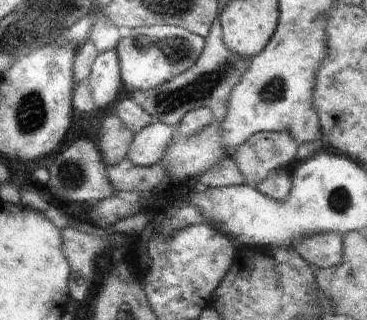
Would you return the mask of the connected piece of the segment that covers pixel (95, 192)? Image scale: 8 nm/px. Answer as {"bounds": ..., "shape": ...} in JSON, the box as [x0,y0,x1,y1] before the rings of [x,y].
{"bounds":[48,139,117,203],"shape":[[[78,139],[66,151],[56,153],[50,158],[48,165],[50,165],[48,187],[52,187],[56,197],[60,197],[60,201],[64,201],[64,203],[76,203],[76,201],[82,203],[82,201],[90,201],[90,199],[104,200],[117,193],[108,182],[105,164],[96,144],[87,139]]]}

